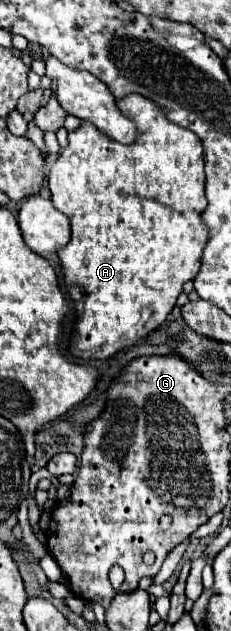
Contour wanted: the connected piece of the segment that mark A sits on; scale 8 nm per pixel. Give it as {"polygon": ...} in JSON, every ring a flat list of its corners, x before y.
{"polygon":[[131,94,123,100,117,100,119,110,129,119,137,124,137,132,139,138,135,144,115,144,113,140,109,140,107,136,103,136,93,124,83,124,79,130,69,132,69,146,65,150,59,152,59,158,53,162,51,172,47,176,49,180,49,190,51,190,51,200,55,204,55,208,63,214,67,214,69,222,71,222,71,240,57,250,59,260,61,260,61,272,63,272,63,280,65,280,65,290,67,290,67,298,73,302,75,306,75,330,73,330,73,338,69,340,69,352,77,358,83,360,107,360,111,356,115,356,119,350,137,344,139,340,145,340,151,332,155,332,155,328,159,328,159,324,163,324,167,320,167,316,171,314,177,296,183,292,183,284,187,280,193,280,197,276,197,272,201,270,201,256,203,256,203,248,207,246,209,240,209,232,205,222,201,220,201,214,207,208,207,198,205,198,205,172,203,172,203,146,201,140,187,128,181,128,173,122,169,122,165,118,165,114,151,102,145,100,143,96]]}

